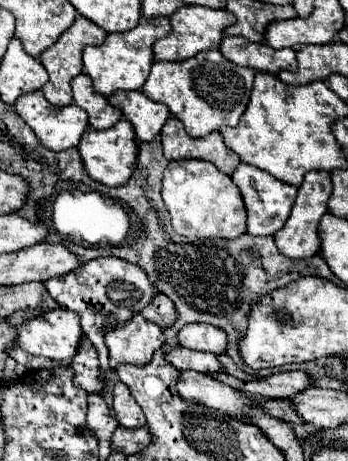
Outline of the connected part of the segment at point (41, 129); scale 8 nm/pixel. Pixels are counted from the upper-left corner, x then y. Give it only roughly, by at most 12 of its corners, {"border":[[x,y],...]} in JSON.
{"border":[[42,91],[18,97],[16,111],[50,151],[80,143],[88,115],[54,109]]}

